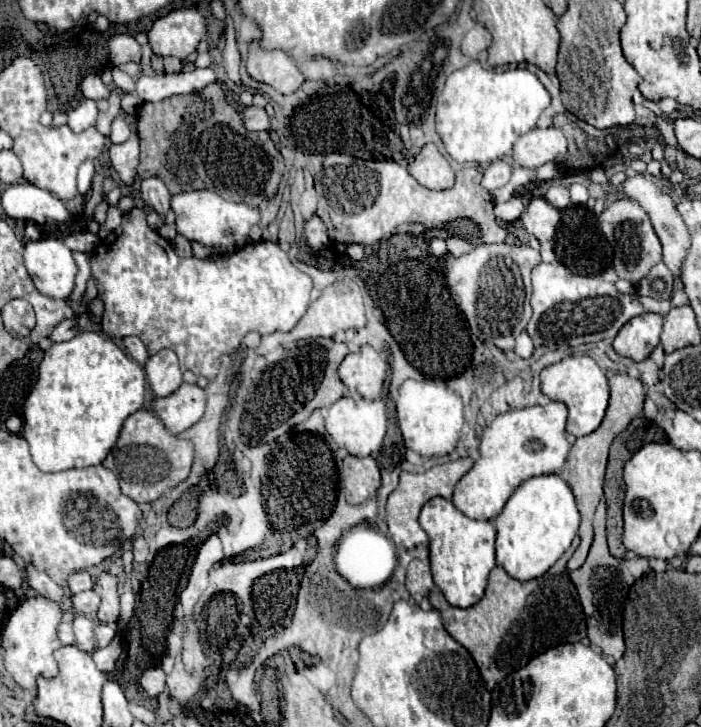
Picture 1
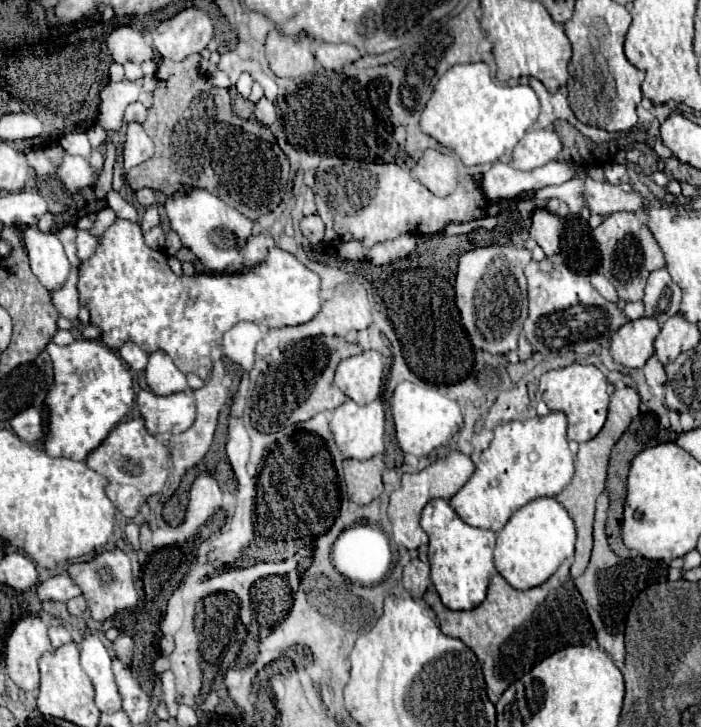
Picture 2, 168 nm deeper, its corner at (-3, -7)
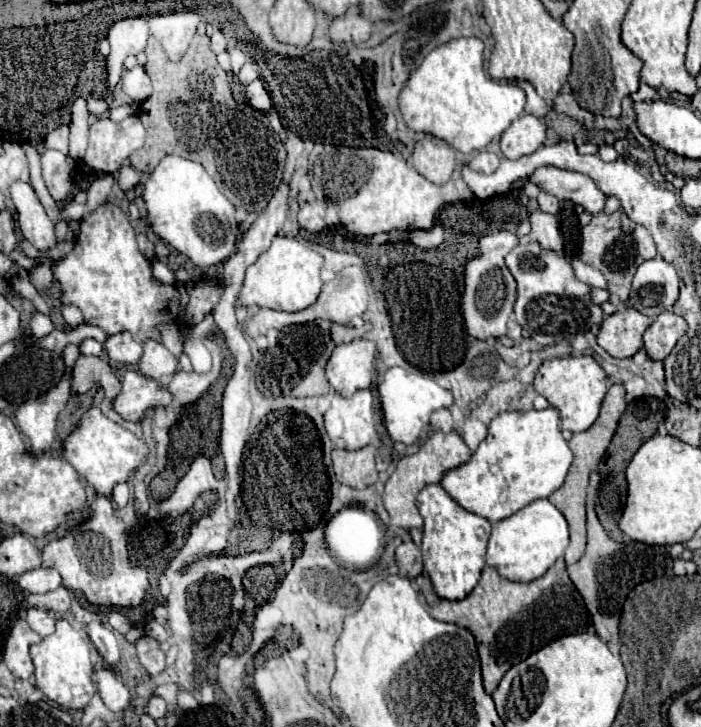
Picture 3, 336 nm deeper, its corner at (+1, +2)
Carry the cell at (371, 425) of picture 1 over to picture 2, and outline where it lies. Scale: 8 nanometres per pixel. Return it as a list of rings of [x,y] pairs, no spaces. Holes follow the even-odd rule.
[[[346,400],[342,406],[334,410],[334,418],[330,422],[332,436],[336,440],[336,446],[346,458],[356,460],[368,460],[384,452],[384,402],[374,400],[372,404],[358,406],[352,400]]]

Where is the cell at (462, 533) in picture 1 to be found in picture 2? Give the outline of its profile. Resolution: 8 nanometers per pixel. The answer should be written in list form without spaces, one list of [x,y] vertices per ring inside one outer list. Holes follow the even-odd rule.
[[[430,500],[420,518],[420,526],[430,536],[430,570],[432,570],[432,582],[442,598],[442,604],[450,610],[472,610],[486,598],[486,588],[496,572],[492,562],[492,546],[496,540],[496,534],[492,530],[482,530],[466,524],[452,506],[442,500]]]

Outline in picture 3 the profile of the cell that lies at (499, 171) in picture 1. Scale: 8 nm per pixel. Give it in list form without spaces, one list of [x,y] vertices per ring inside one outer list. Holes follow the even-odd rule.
[[[480,151],[468,165],[478,173],[494,173],[500,165],[500,157],[488,151]]]

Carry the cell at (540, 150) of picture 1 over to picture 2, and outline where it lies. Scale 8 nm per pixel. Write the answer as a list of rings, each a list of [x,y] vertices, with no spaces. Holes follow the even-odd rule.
[[[532,128],[514,146],[512,166],[516,166],[518,170],[534,170],[550,160],[556,160],[560,150],[562,150],[562,142],[554,130]]]

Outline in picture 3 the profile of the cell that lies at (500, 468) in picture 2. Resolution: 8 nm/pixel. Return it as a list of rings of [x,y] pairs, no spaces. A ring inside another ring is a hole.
[[[558,409],[506,411],[488,425],[488,437],[478,445],[468,463],[448,471],[440,485],[466,511],[498,523],[536,499],[554,493],[566,479],[572,451],[560,431]]]

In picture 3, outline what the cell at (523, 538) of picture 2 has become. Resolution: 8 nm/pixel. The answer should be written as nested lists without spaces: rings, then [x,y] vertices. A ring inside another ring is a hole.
[[[538,499],[526,505],[524,509],[516,511],[514,515],[498,521],[492,527],[486,563],[510,581],[534,581],[536,577],[542,577],[558,557],[564,555],[566,547],[568,547],[566,517],[548,499]]]

